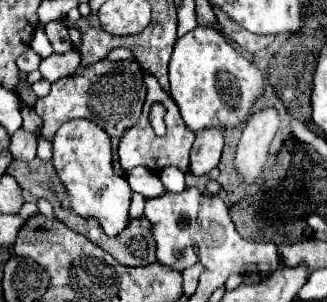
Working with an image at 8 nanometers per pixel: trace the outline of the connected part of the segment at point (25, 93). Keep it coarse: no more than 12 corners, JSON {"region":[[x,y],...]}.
{"region":[[22,77],[16,93],[22,103],[34,107],[38,97],[30,83]]}

